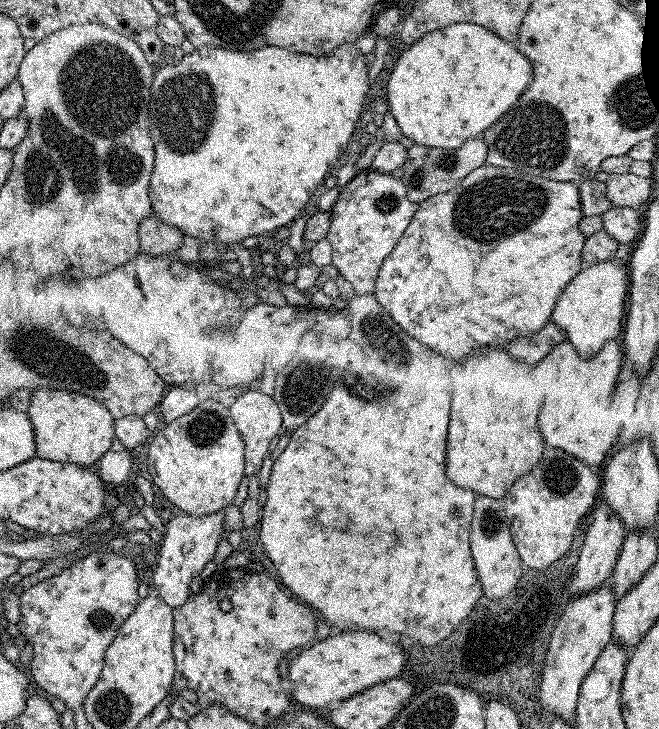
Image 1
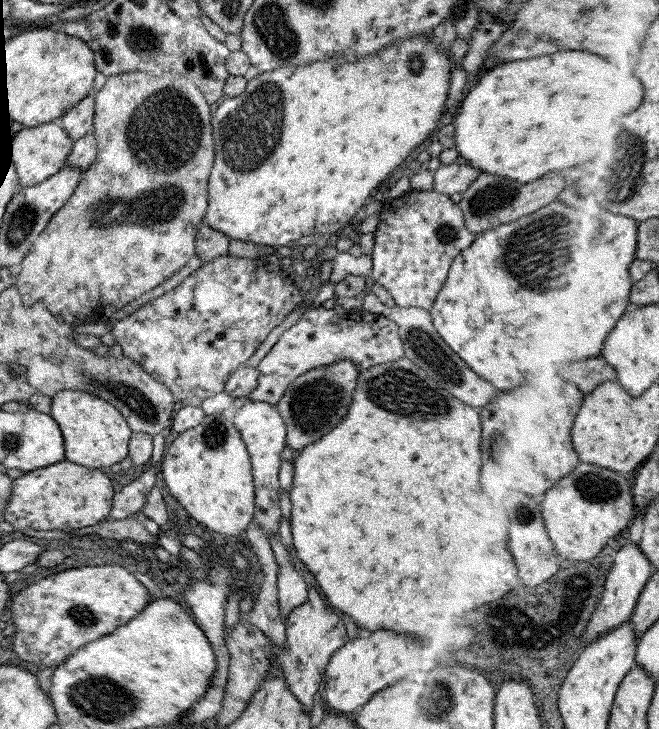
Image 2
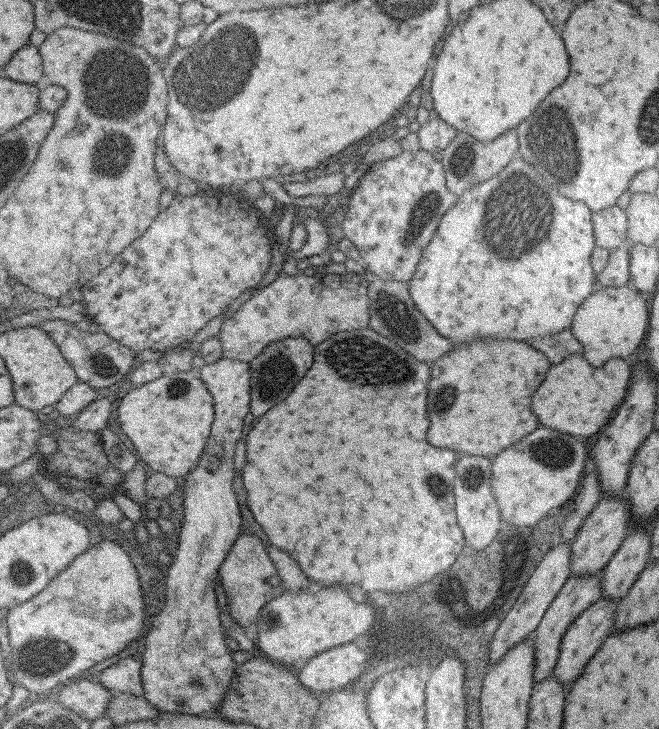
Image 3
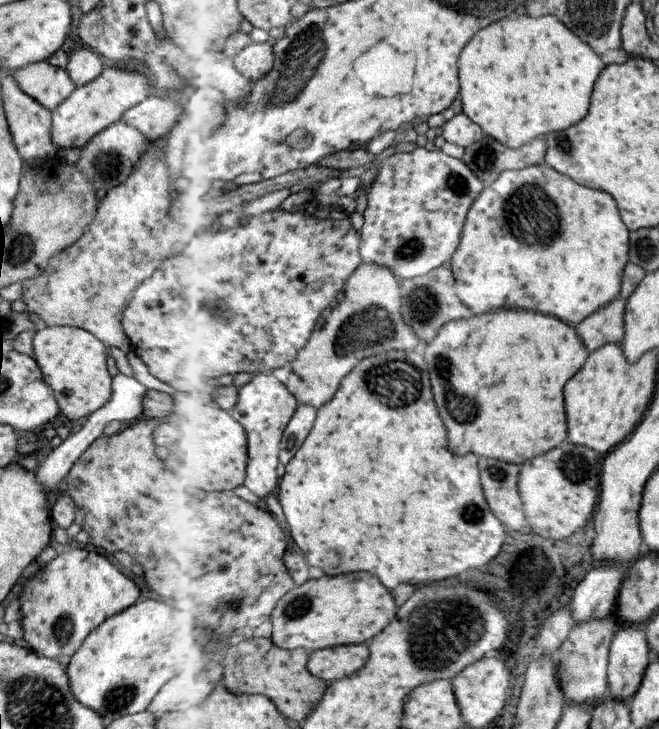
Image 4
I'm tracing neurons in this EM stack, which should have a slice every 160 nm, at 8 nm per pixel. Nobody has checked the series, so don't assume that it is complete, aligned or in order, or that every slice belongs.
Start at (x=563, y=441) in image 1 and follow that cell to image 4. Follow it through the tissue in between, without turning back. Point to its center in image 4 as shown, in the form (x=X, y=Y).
(x=605, y=402)

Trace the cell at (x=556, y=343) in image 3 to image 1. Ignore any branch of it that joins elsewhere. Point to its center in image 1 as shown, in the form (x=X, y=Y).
(x=533, y=349)

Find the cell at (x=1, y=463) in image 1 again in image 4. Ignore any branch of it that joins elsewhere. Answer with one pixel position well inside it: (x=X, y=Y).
(x=8, y=389)

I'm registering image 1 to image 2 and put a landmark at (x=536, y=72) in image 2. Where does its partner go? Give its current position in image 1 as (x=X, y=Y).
(x=441, y=41)

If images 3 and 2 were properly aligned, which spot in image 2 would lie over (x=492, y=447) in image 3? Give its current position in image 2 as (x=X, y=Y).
(x=543, y=476)

